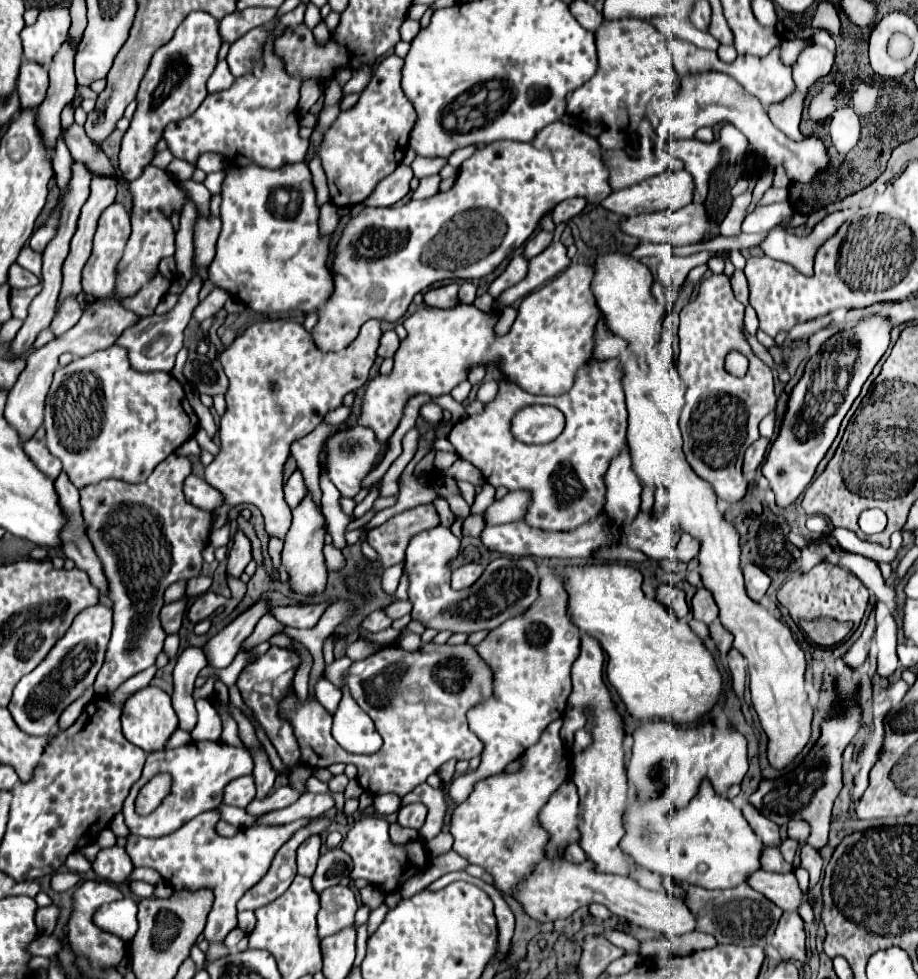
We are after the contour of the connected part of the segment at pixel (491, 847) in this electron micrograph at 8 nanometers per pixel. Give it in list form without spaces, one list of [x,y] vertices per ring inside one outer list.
[[[562,719],[550,723],[540,741],[524,751],[522,771],[512,775],[498,773],[484,779],[450,817],[450,833],[454,837],[452,849],[468,863],[488,871],[494,877],[494,887],[506,895],[510,895],[512,887],[542,861],[542,847],[548,835],[538,825],[538,811],[570,775],[570,751],[560,741],[560,727]]]

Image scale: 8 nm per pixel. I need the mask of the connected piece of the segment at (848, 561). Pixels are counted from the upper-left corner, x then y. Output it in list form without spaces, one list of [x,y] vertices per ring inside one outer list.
[[[834,549],[834,553],[840,557],[840,563],[850,569],[866,587],[872,595],[876,595],[878,599],[882,599],[890,611],[894,613],[896,619],[900,619],[900,611],[896,609],[896,603],[894,603],[894,587],[888,587],[884,585],[884,579],[882,579],[882,573],[878,569],[878,565],[862,555],[854,555],[854,553],[844,553],[842,549]]]

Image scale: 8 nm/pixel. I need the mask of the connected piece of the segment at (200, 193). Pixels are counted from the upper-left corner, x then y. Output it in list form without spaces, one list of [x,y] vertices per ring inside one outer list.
[[[188,179],[188,181],[184,181],[186,185],[186,189],[190,191],[190,197],[192,197],[192,201],[196,203],[196,207],[200,207],[202,211],[208,211],[208,203],[210,203],[210,191],[202,185],[202,183],[196,183],[196,181],[192,181],[192,179]]]

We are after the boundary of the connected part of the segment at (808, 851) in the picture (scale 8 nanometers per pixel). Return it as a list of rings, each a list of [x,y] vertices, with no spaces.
[[[804,845],[800,867],[804,867],[810,873],[810,887],[808,887],[808,891],[812,891],[816,887],[816,883],[820,881],[820,875],[822,875],[822,857],[818,855],[818,851],[814,847]]]

